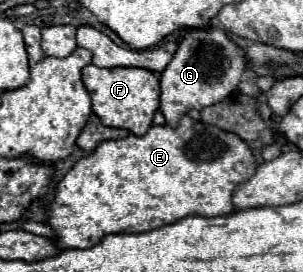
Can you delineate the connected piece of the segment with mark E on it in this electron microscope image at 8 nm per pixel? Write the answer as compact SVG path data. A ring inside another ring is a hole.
M185 114L181 120L179 120L179 126L177 128L171 128L171 126L151 126L149 132L145 136L127 136L127 138L121 138L121 140L107 140L107 142L101 142L101 146L97 146L97 150L93 150L87 158L81 158L69 172L67 176L59 182L57 186L57 194L55 194L55 202L51 204L49 208L49 226L55 230L57 234L57 240L55 244L61 246L61 248L93 248L97 246L105 236L109 234L133 234L133 232L149 232L149 230L155 230L155 228L161 228L161 226L167 226L167 224L175 224L179 220L183 220L185 216L191 216L191 214L199 214L199 212L205 212L205 216L221 216L221 214L231 214L235 212L235 206L233 206L233 190L243 184L245 180L249 180L257 170L257 162L255 162L255 156L251 152L251 148L247 146L245 140L241 140L237 134L233 132L225 132L217 126L211 126L211 124L203 124L203 122L195 122L189 114Z

